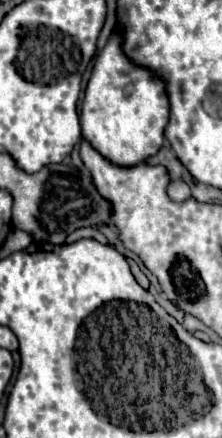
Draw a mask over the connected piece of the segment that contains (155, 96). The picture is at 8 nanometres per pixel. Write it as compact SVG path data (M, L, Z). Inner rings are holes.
M112 34L102 54L96 58L86 86L80 126L82 138L90 142L94 150L104 154L114 166L130 168L146 162L162 148L164 128L168 124L168 96L160 78L124 58L120 44L120 36ZM124 90L130 90L130 96L124 96Z

